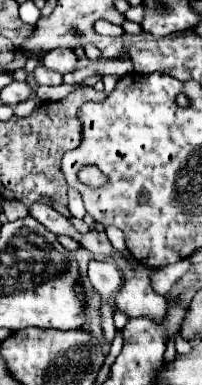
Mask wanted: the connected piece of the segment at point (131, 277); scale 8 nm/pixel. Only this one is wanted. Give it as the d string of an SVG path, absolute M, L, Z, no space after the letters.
M118 253L114 255L114 260L125 275L125 283L115 299L117 309L129 317L143 315L161 325L167 315L167 299L157 295L151 287L150 277L153 270L141 267L139 271L133 271Z

